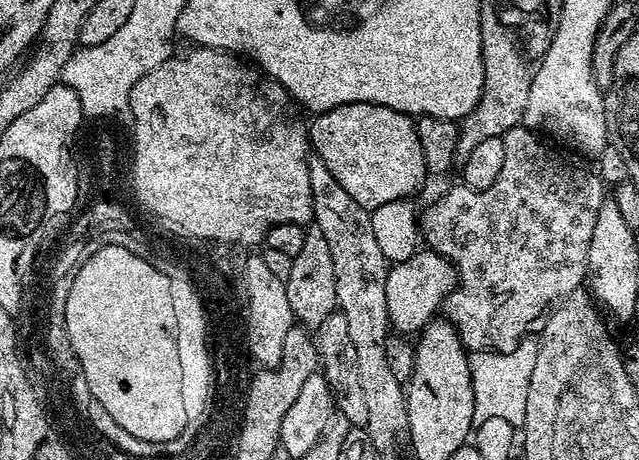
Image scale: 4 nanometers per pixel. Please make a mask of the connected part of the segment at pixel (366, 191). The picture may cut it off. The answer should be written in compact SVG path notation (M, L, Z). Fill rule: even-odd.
M348 103L317 114L308 125L310 148L360 207L372 211L384 203L405 201L428 180L415 118L376 103Z

